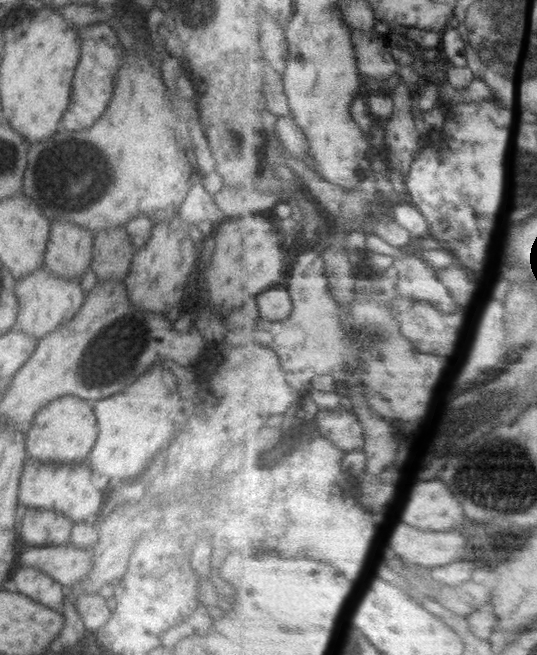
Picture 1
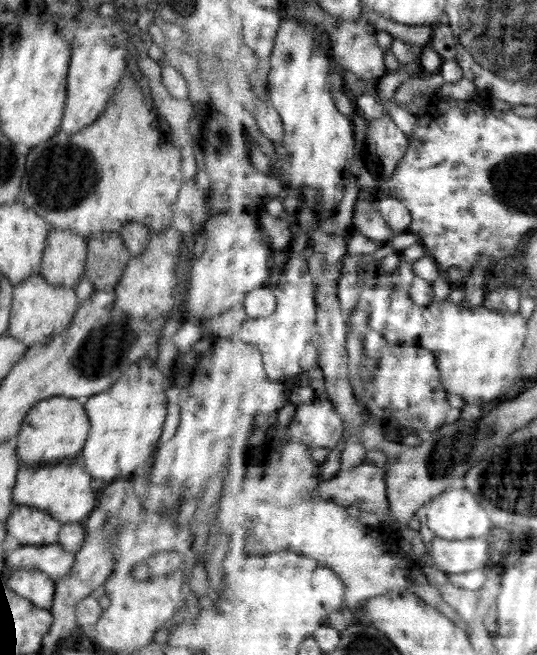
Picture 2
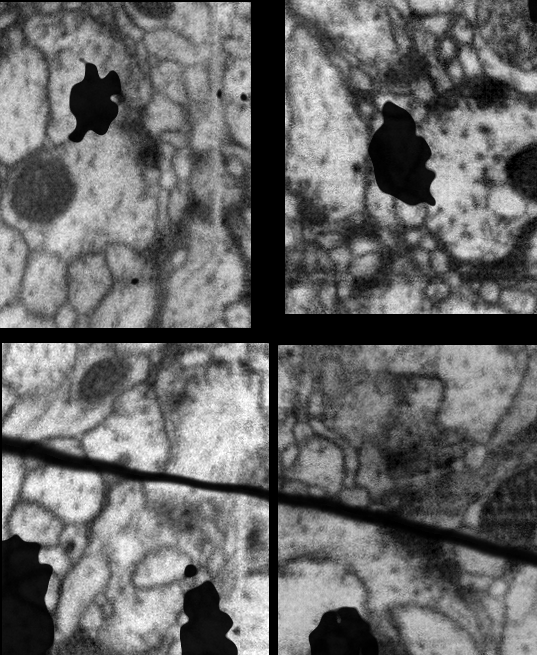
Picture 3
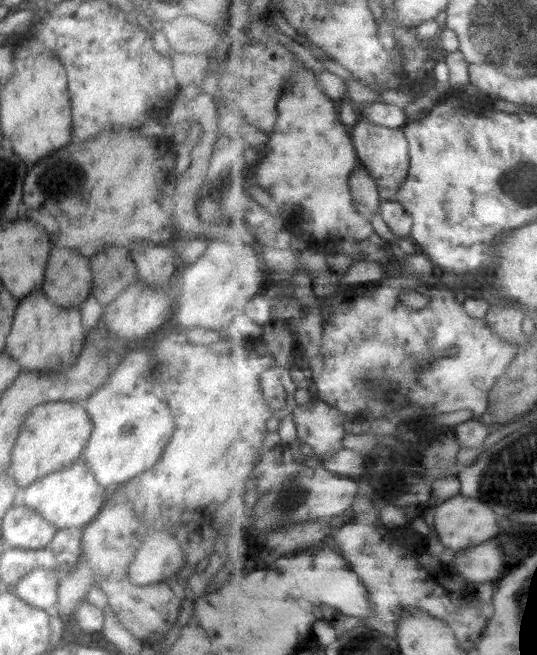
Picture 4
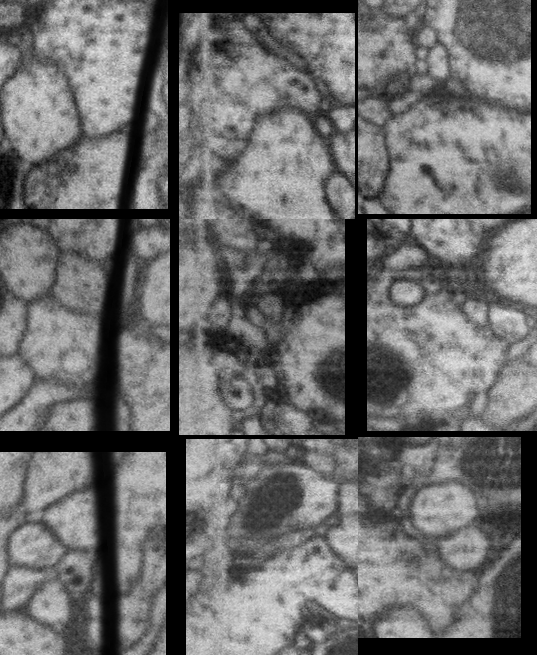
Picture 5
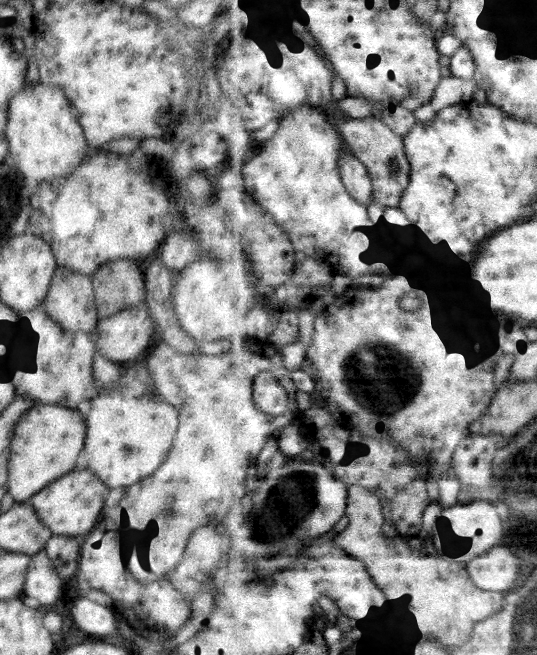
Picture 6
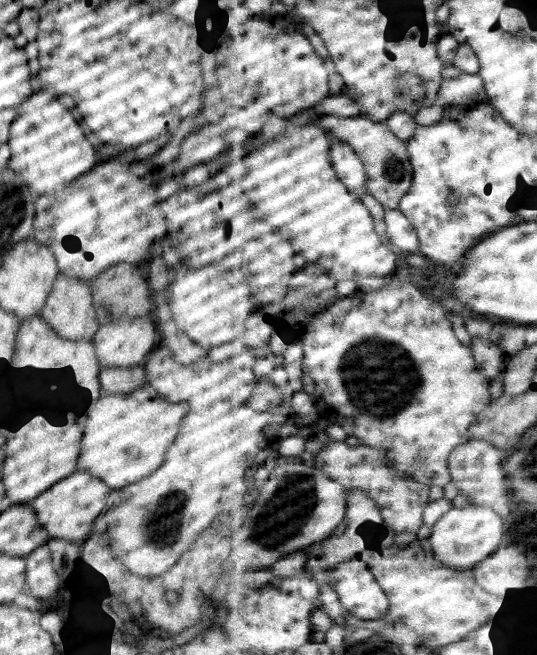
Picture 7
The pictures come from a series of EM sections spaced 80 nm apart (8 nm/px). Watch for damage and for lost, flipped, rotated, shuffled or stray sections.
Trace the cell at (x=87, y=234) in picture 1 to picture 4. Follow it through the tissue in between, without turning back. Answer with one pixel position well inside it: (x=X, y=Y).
(x=66, y=280)

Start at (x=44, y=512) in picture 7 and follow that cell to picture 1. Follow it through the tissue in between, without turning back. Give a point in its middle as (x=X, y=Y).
(x=63, y=487)

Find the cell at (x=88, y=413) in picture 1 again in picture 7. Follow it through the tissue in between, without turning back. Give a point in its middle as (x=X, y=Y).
(x=42, y=446)

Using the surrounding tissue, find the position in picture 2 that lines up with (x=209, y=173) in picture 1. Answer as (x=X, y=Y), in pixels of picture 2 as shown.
(x=199, y=170)

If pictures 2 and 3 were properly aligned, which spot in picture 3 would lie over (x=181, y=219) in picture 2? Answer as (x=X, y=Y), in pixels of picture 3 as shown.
(x=161, y=230)

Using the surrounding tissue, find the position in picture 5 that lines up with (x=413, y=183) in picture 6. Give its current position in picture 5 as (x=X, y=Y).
(x=394, y=177)

